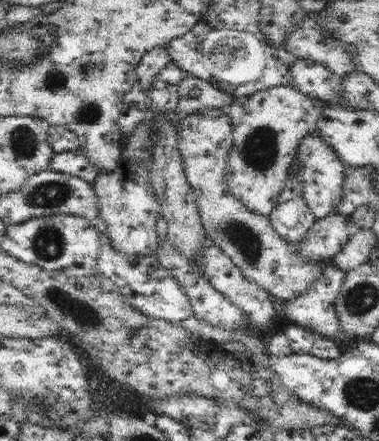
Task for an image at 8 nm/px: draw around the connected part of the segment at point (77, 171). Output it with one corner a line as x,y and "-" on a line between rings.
80,148
54,153
52,159
50,159
49,167
57,172
80,177
91,183
98,175
98,170
94,168
94,164
88,160
88,156

